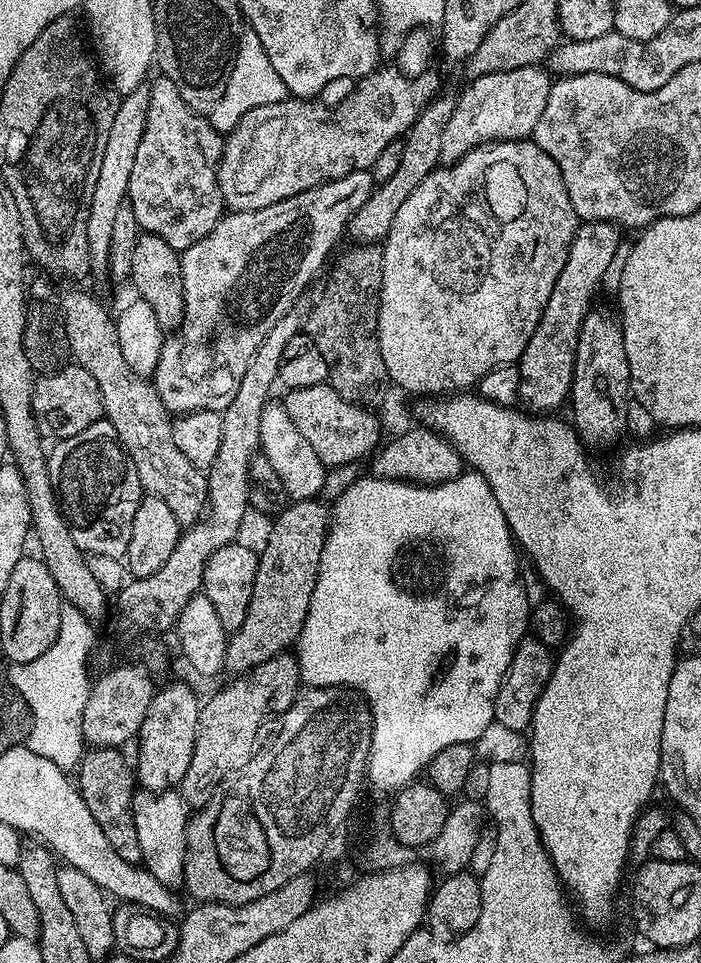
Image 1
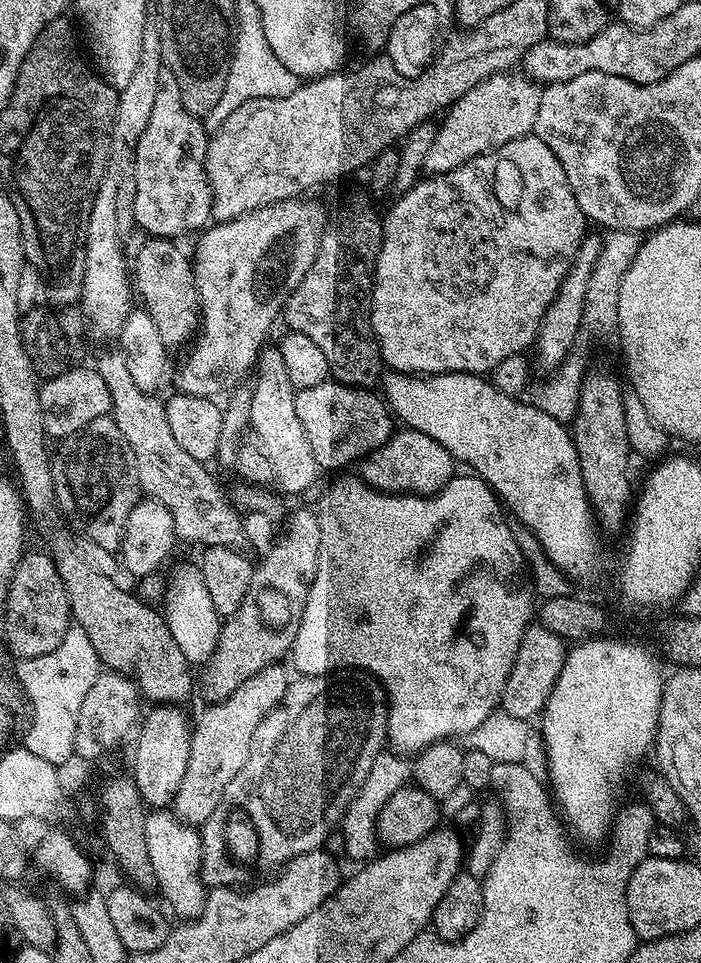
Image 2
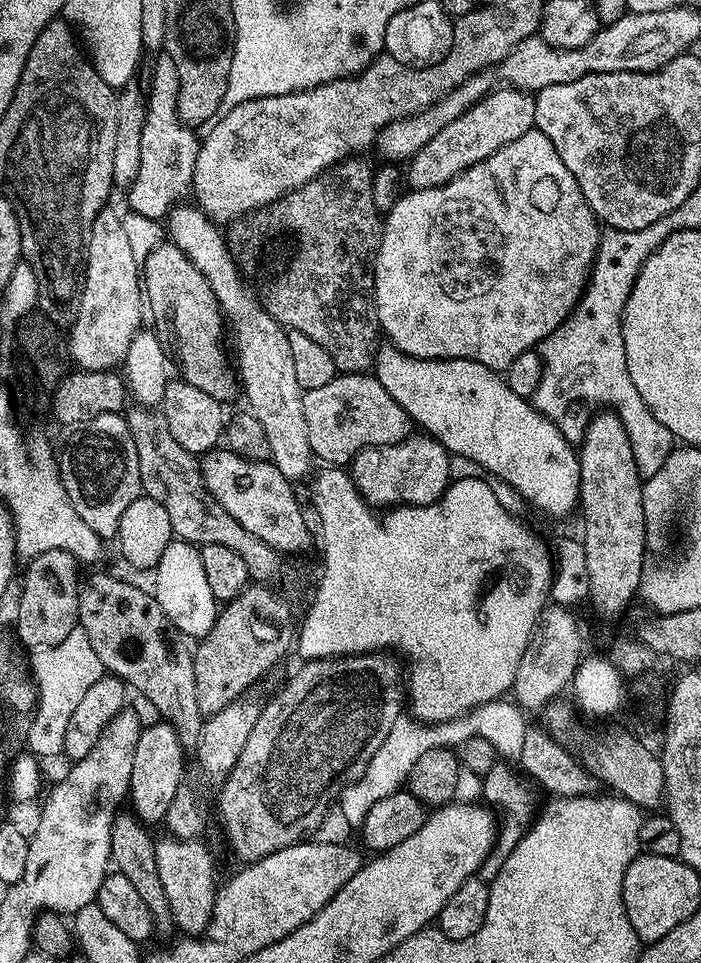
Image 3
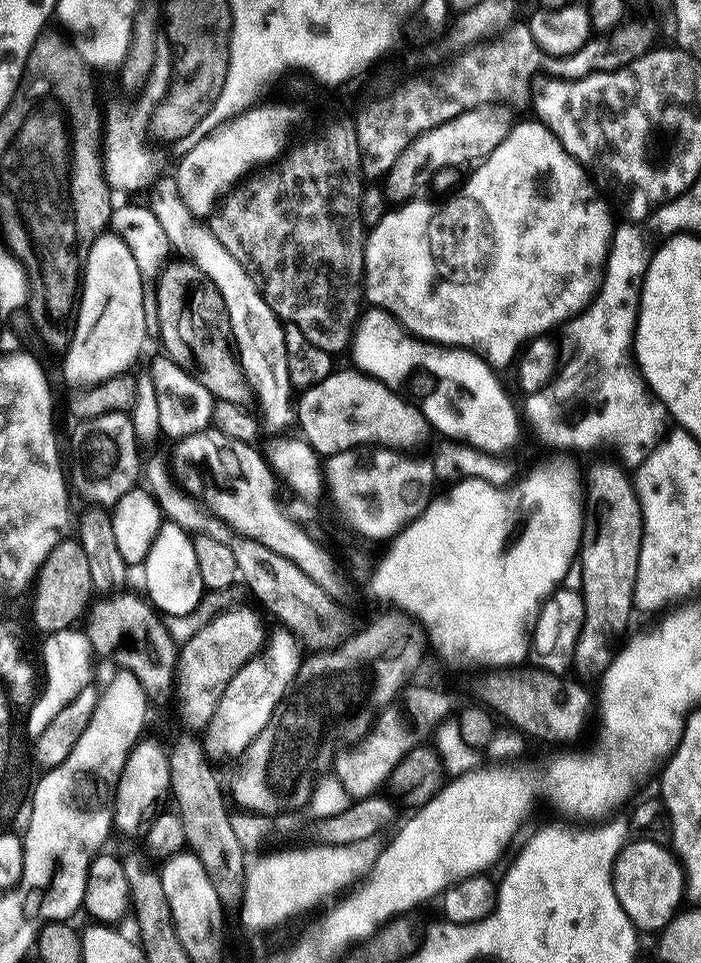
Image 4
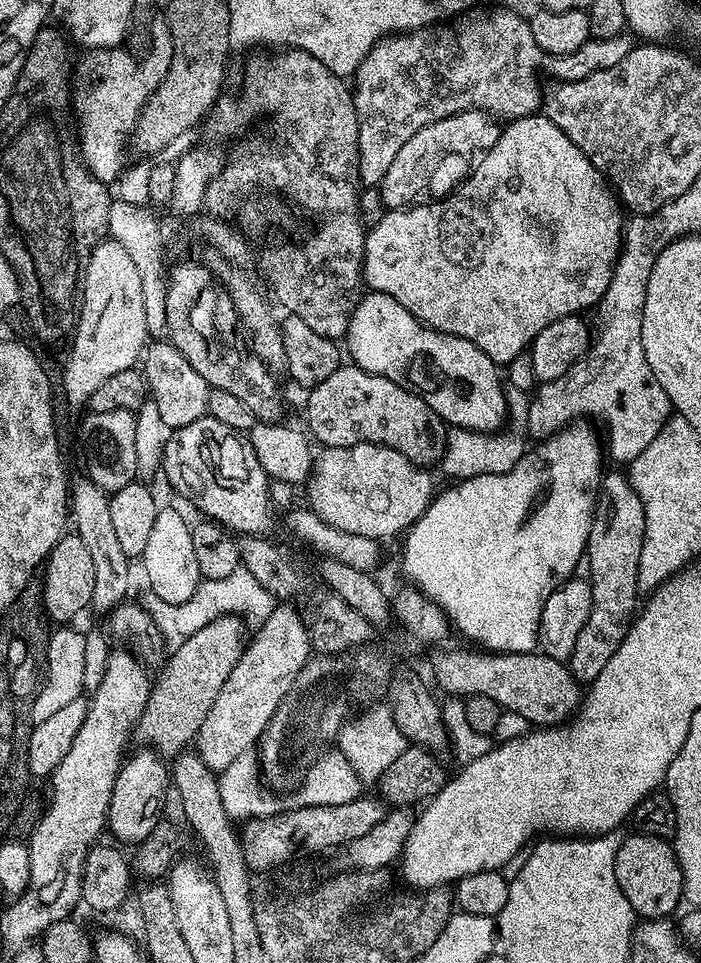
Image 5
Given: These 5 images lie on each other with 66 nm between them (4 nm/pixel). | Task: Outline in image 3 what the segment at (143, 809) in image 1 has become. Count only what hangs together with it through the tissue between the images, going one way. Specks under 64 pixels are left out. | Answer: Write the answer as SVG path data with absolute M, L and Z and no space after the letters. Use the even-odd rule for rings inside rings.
M175 838L157 839L156 861L158 862L158 878L162 878L162 890L166 890L166 902L168 903L168 916L178 927L181 933L190 936L199 936L206 930L206 926L212 917L214 902L216 901L216 890L218 880L212 877L212 862L206 849L200 845L199 839L177 840Z

